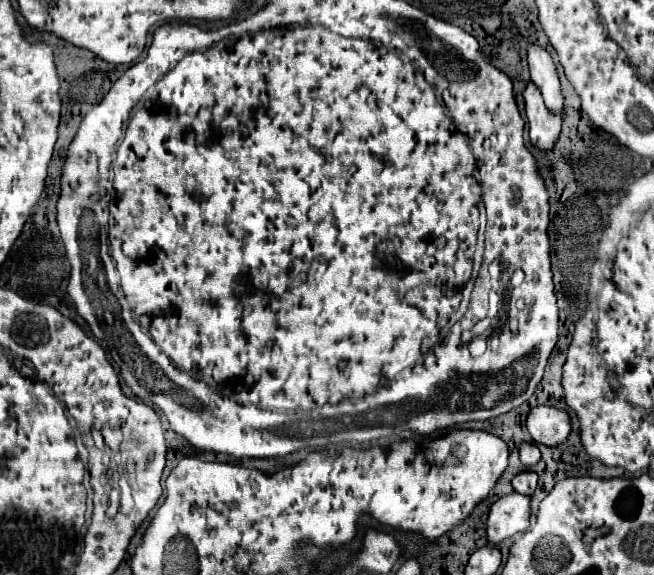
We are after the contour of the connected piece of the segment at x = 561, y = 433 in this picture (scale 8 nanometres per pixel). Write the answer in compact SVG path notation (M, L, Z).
M539 405L539 407L531 409L531 413L527 417L527 429L535 443L555 447L555 445L561 445L571 431L569 415L567 415L567 411Z

